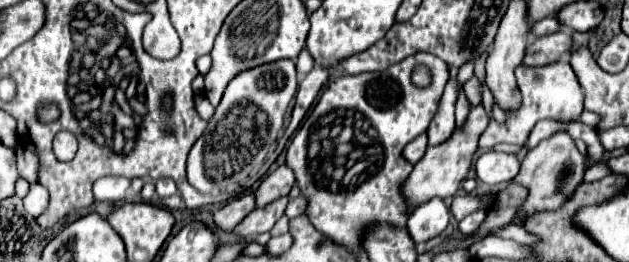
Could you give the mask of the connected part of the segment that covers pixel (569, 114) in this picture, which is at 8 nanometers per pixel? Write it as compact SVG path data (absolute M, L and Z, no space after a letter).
M560 60L560 62L552 62L546 66L538 66L538 68L530 68L530 66L520 64L516 68L516 80L518 80L518 88L522 92L520 110L510 114L502 126L499 126L494 119L491 120L479 138L480 148L492 149L496 144L502 144L502 142L524 146L538 120L544 120L544 118L558 120L560 118L562 122L572 122L584 110L584 106L582 106L584 94L582 94L582 88L578 86L578 78L568 62Z

